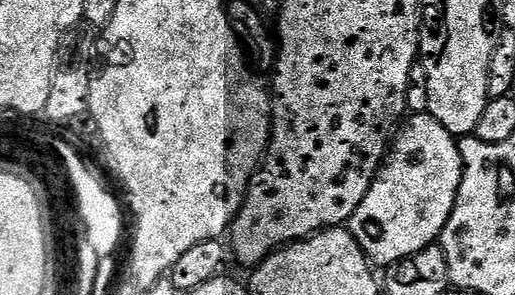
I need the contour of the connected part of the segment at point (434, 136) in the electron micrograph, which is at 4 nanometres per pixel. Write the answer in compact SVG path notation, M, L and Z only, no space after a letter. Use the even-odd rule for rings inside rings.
M410 114L396 132L367 197L363 197L359 209L355 209L349 218L348 229L355 241L359 241L370 264L381 269L390 267L403 257L411 257L411 253L419 253L419 249L434 246L440 240L441 230L451 217L460 184L458 140L443 129L433 115Z

